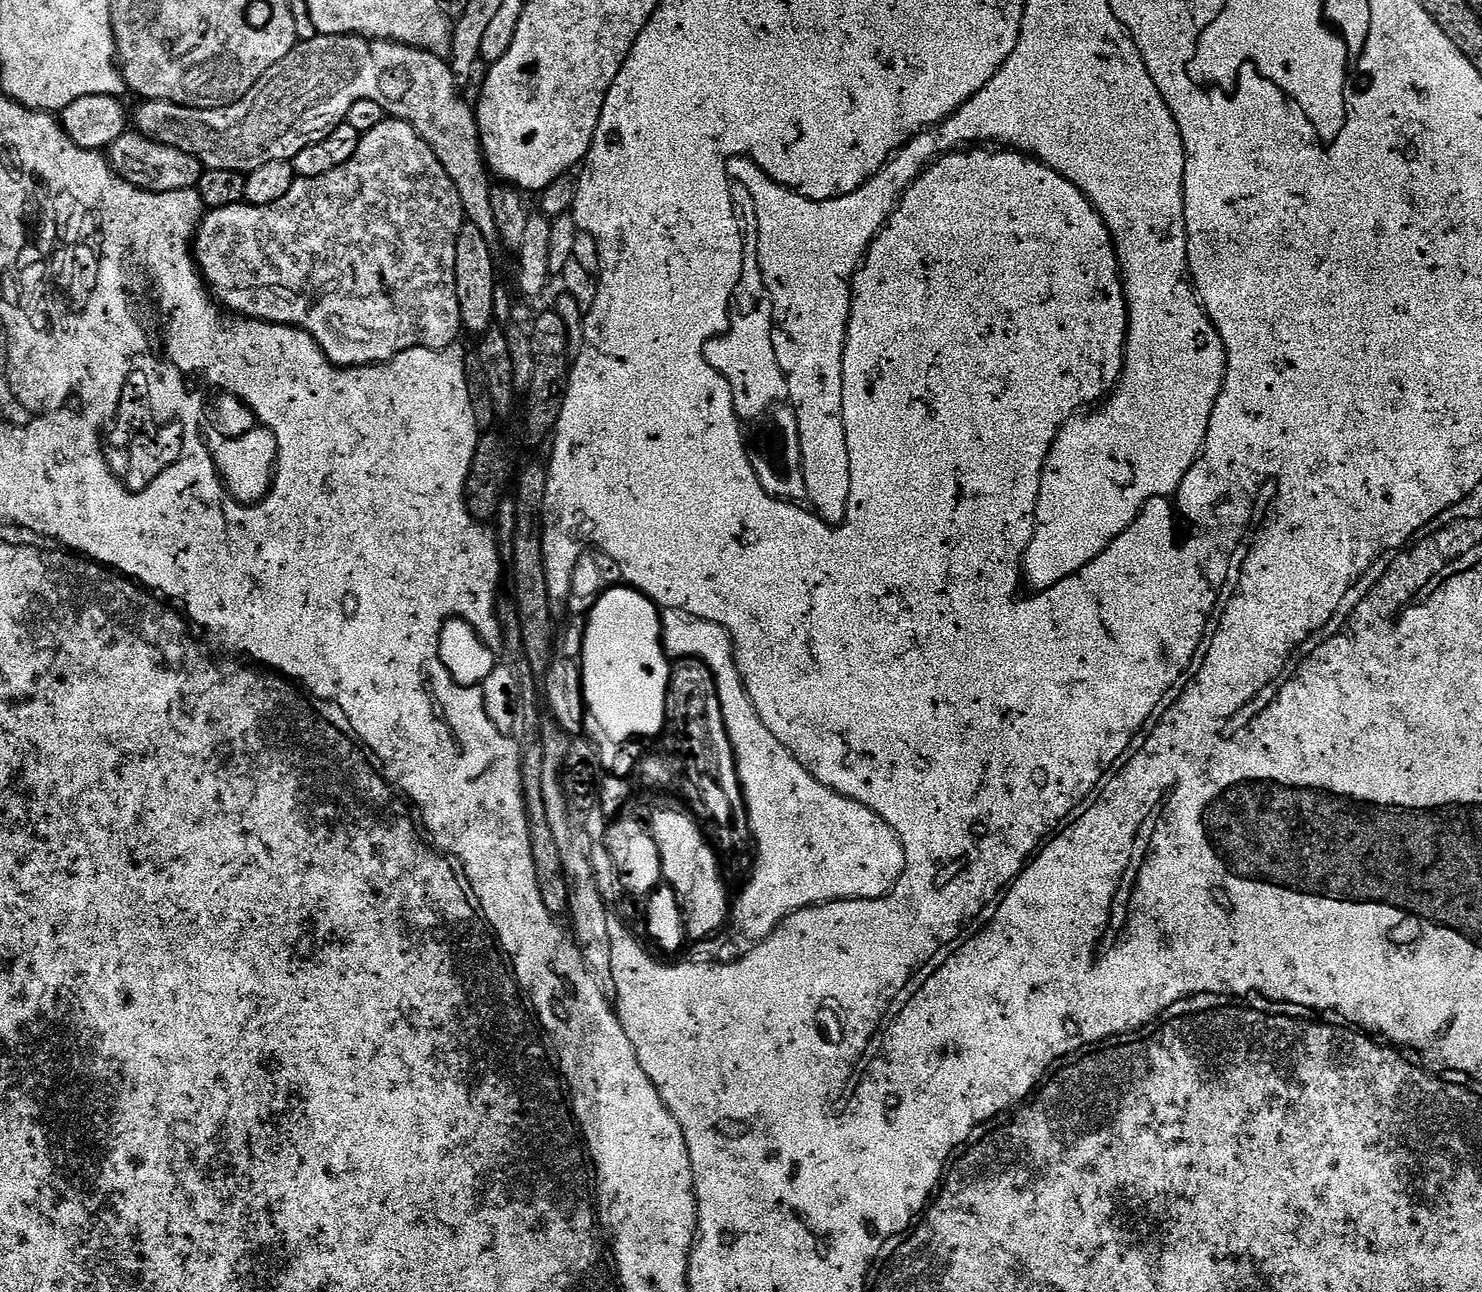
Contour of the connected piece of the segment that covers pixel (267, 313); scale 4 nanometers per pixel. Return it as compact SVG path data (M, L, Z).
M385 118L361 135L358 150L345 164L321 176L293 179L290 190L286 190L278 202L270 202L266 206L241 202L211 209L201 219L194 233L194 259L203 279L210 282L215 299L225 309L228 307L232 311L229 313L249 320L264 320L267 324L287 324L289 328L301 328L312 335L330 364L341 368L359 368L366 364L382 364L386 360L393 360L411 348L451 349L448 347L455 342L456 335L462 332L456 293L456 238L460 235L464 219L464 207L458 190L428 143L404 120Z

